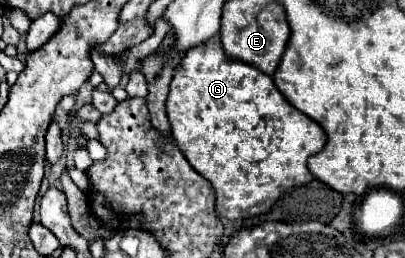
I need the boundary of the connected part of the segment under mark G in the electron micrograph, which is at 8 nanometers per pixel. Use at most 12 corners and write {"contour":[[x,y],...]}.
{"contour":[[219,34],[167,116],[227,220],[309,184],[327,140]]}

